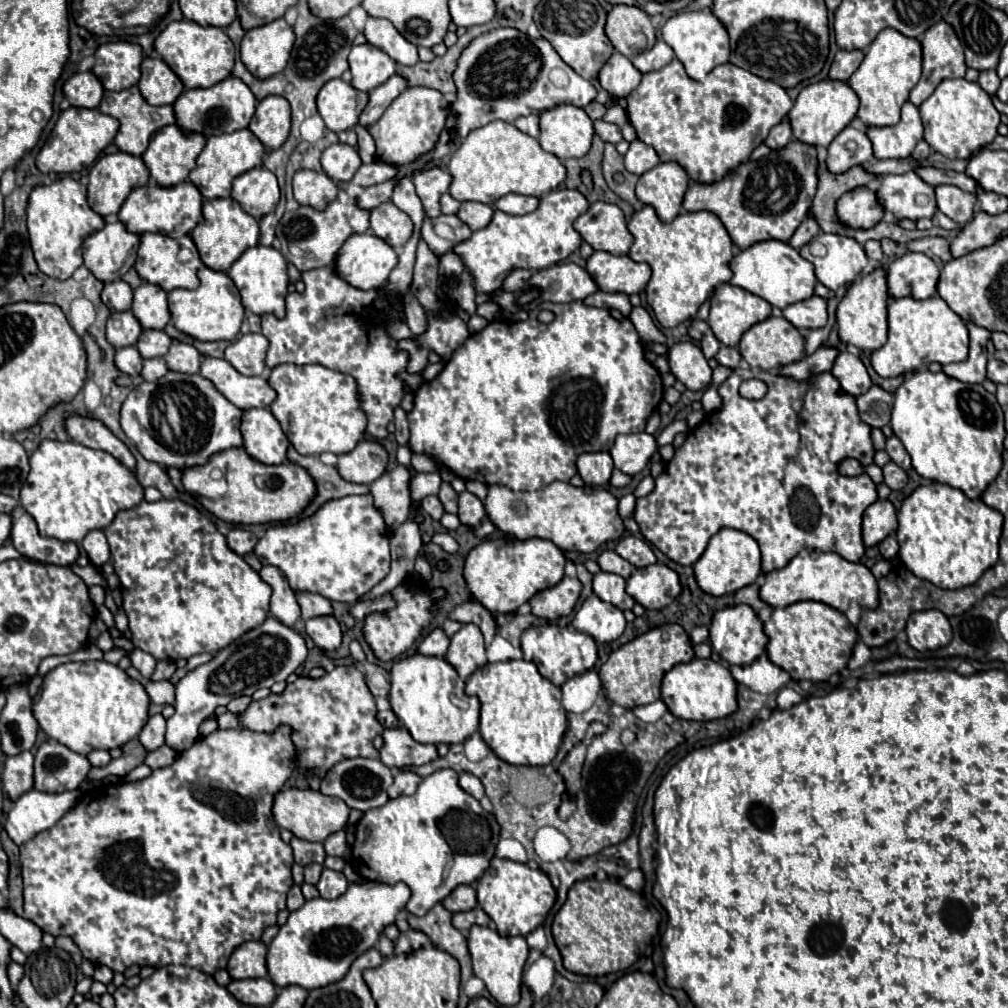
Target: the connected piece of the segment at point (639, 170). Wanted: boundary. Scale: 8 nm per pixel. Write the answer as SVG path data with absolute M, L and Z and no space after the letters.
M633 141L629 151L625 153L625 169L635 175L643 175L645 171L653 169L659 163L659 157L651 145L645 145L643 141Z

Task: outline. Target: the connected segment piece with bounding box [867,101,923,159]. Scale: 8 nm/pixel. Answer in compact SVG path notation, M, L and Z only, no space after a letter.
M905 103L901 109L901 121L893 127L869 127L867 137L873 143L875 159L895 159L913 153L915 145L923 139L923 123L919 107Z

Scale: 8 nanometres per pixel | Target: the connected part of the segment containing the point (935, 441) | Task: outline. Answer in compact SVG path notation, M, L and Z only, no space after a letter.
M931 371L911 373L895 391L891 429L911 455L915 471L979 499L1003 465L1003 409L983 385L969 385Z

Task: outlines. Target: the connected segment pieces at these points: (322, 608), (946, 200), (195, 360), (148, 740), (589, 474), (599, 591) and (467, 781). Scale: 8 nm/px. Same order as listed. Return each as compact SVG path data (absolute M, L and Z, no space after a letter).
M297 593L297 603L301 607L301 619L307 621L317 615L329 615L331 603L329 599L317 595L317 593Z
M937 185L935 195L937 195L939 211L943 211L953 221L965 225L973 219L975 201L977 201L973 193L965 193L955 185Z
M173 341L169 347L169 353L165 355L165 361L171 371L179 373L199 373L201 367L201 353L187 343Z
M157 713L147 721L143 731L139 733L139 741L145 745L147 751L155 751L165 743L165 723L165 717Z
M607 451L581 453L581 457L577 457L577 471L585 481L585 485L591 487L607 485L613 471L613 459Z
M605 571L595 573L593 575L593 593L603 601L613 603L621 611L633 609L633 605L635 605L635 599L631 595L627 595L627 591L625 591L625 579L615 573L605 573Z
M461 773L461 775L459 775L459 785L461 785L469 795L473 795L475 799L481 799L481 797L485 795L485 789L483 789L481 781L479 781L475 775L471 775L471 773Z

